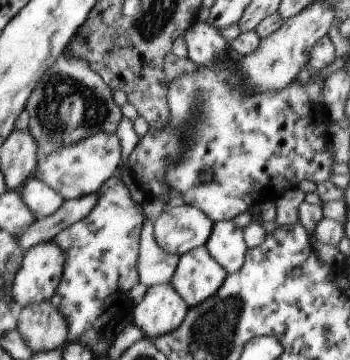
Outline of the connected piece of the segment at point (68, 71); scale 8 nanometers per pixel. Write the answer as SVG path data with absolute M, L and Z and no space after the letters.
M68 47L44 72L25 109L30 116L27 129L38 144L38 160L60 150L63 145L72 146L94 134L116 133L123 117L121 107L114 100L113 90L106 86L100 74L90 68L86 60L70 56Z

